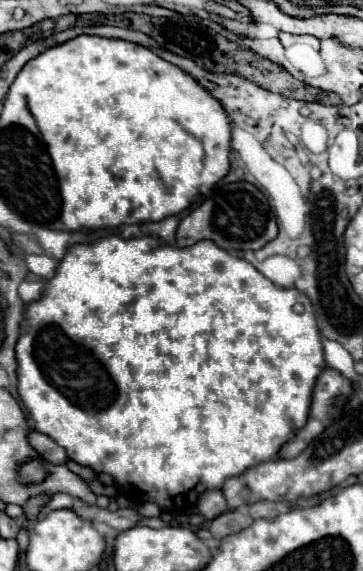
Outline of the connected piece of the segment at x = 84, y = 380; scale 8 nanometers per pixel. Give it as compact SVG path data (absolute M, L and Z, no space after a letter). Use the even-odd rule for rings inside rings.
M112 235L92 245L74 245L60 261L56 275L46 283L44 295L26 309L24 317L26 323L30 323L30 331L22 335L16 345L18 393L28 411L32 411L34 429L52 437L60 447L64 447L72 461L86 465L96 473L112 475L120 489L144 493L158 503L160 509L166 509L166 505L174 507L174 499L186 497L190 491L196 491L192 493L194 503L194 495L204 491L220 491L226 479L244 473L248 467L256 467L264 461L278 461L282 445L292 441L302 429L302 423L306 423L314 381L326 367L320 331L310 299L298 289L280 289L272 285L246 259L232 257L208 241L200 241L184 249L170 249L152 247L152 237L120 239ZM296 303L298 309L304 311L296 313Z

